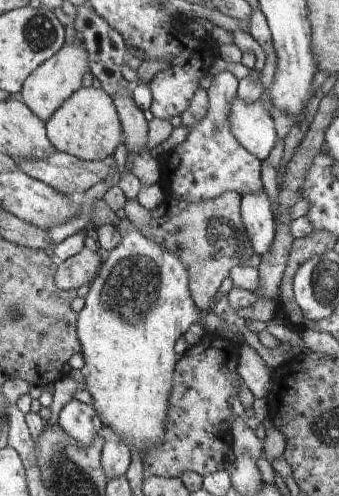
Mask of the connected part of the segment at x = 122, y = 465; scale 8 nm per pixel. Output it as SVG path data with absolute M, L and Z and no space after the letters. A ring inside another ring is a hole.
M104 427L100 436L105 440L101 451L102 469L110 479L126 475L131 463L131 451L109 427Z

